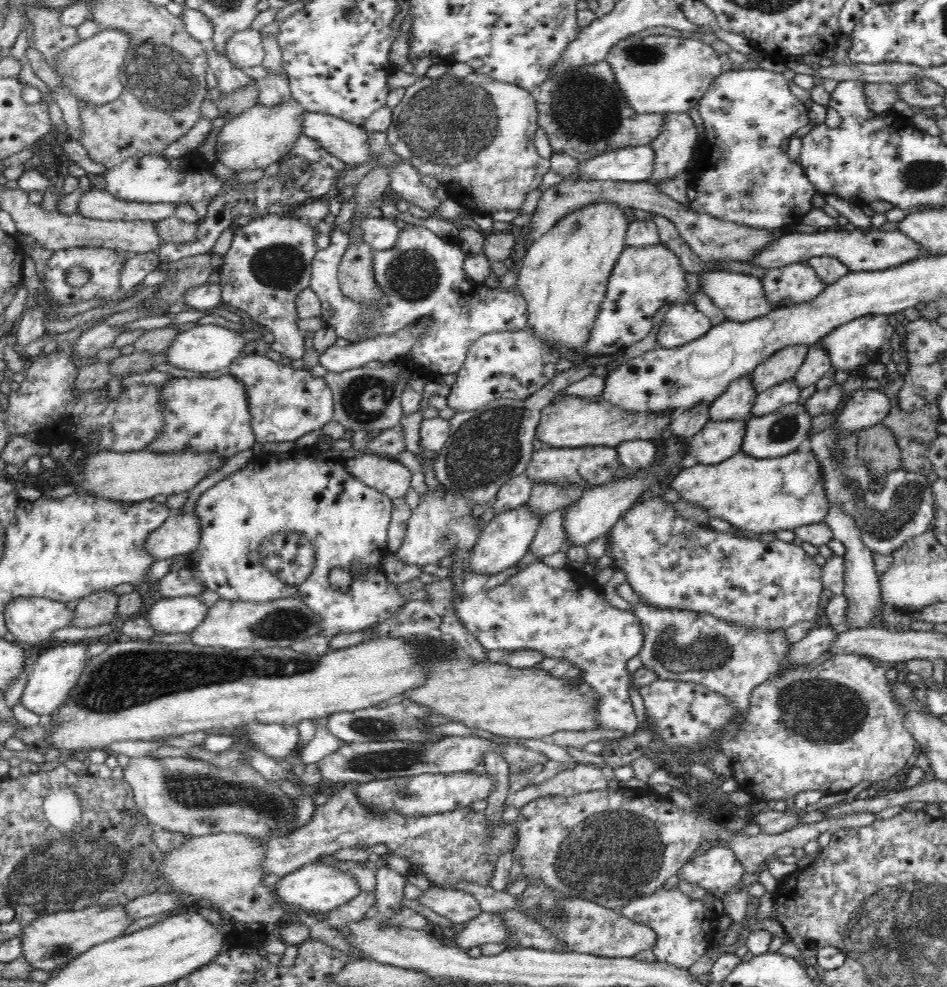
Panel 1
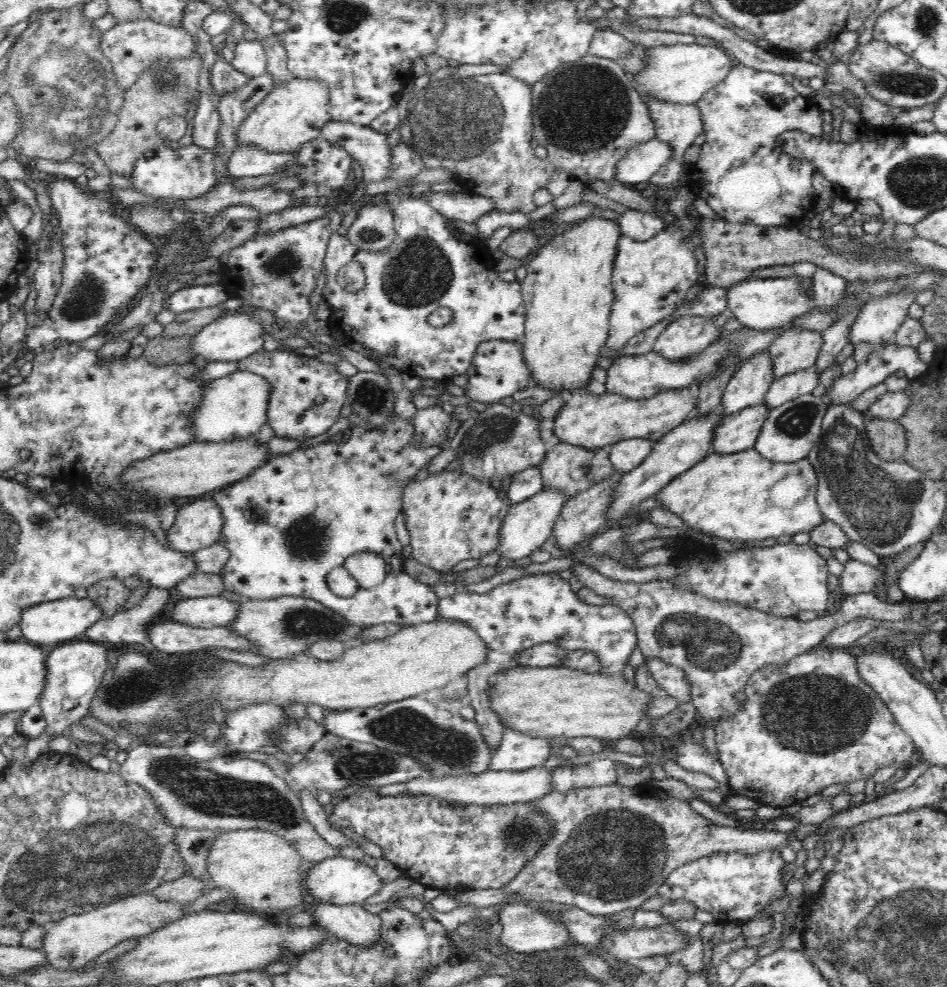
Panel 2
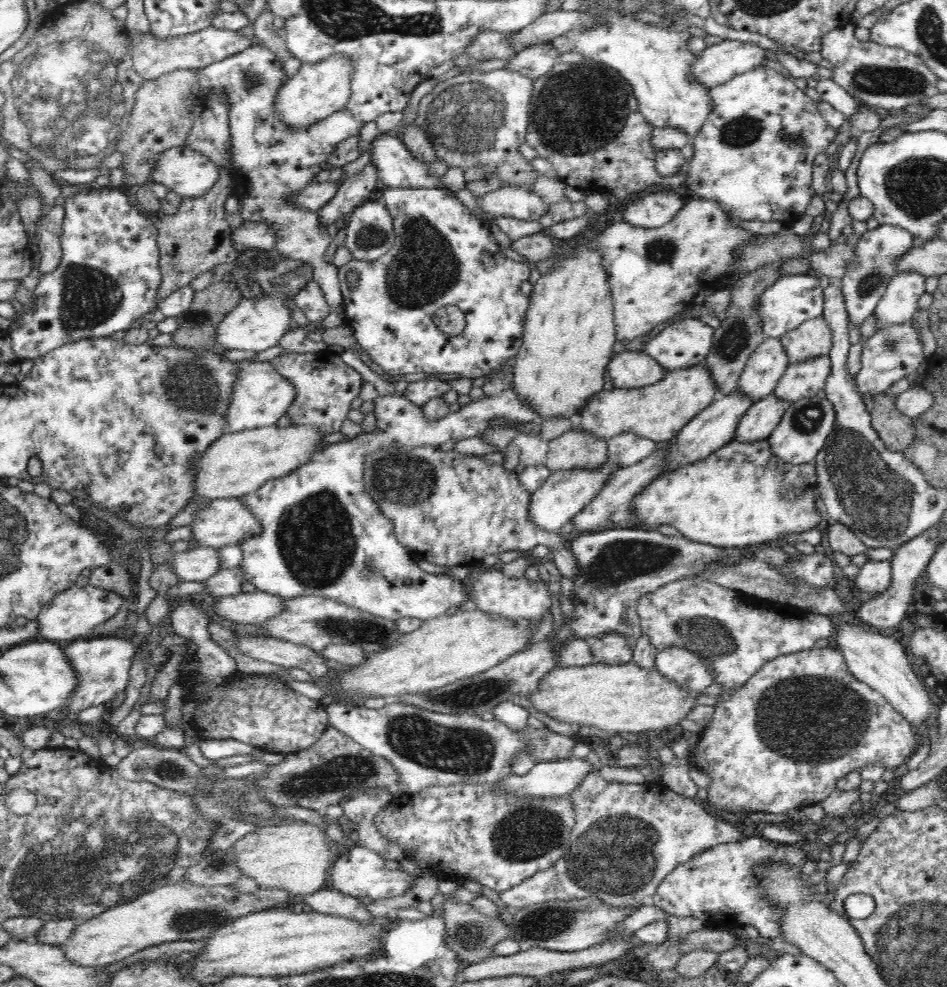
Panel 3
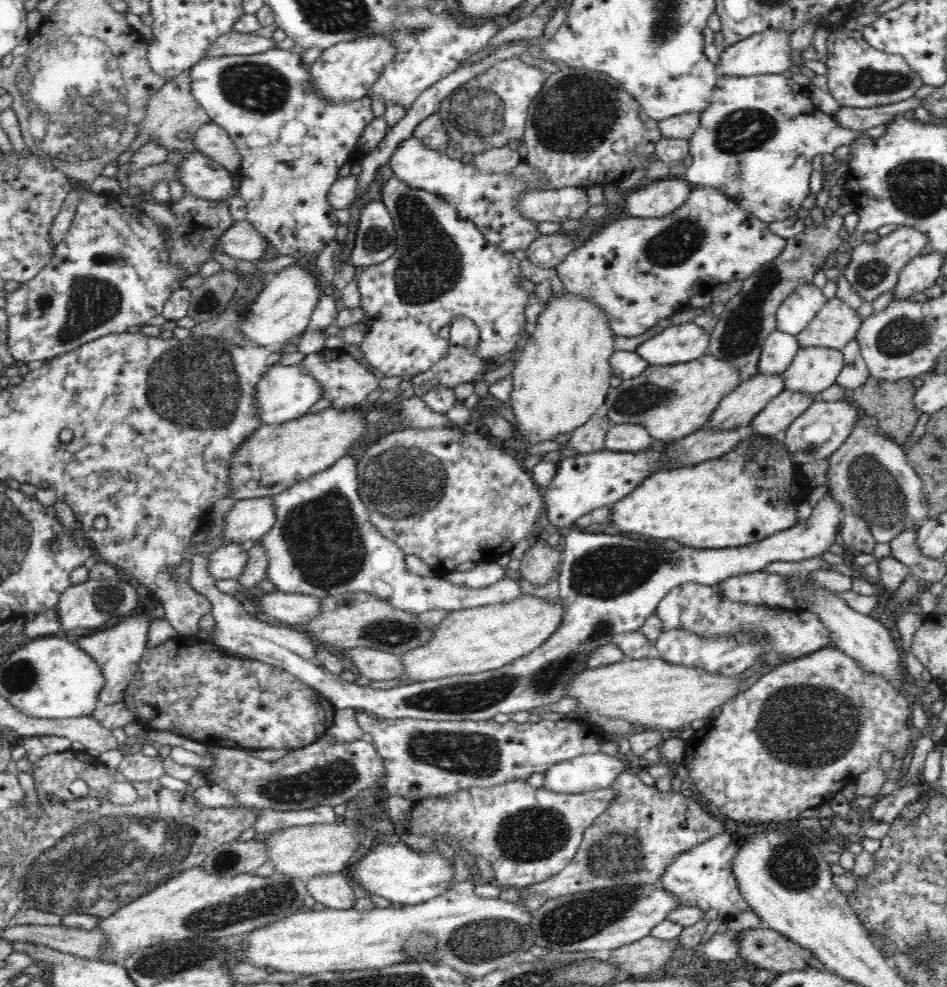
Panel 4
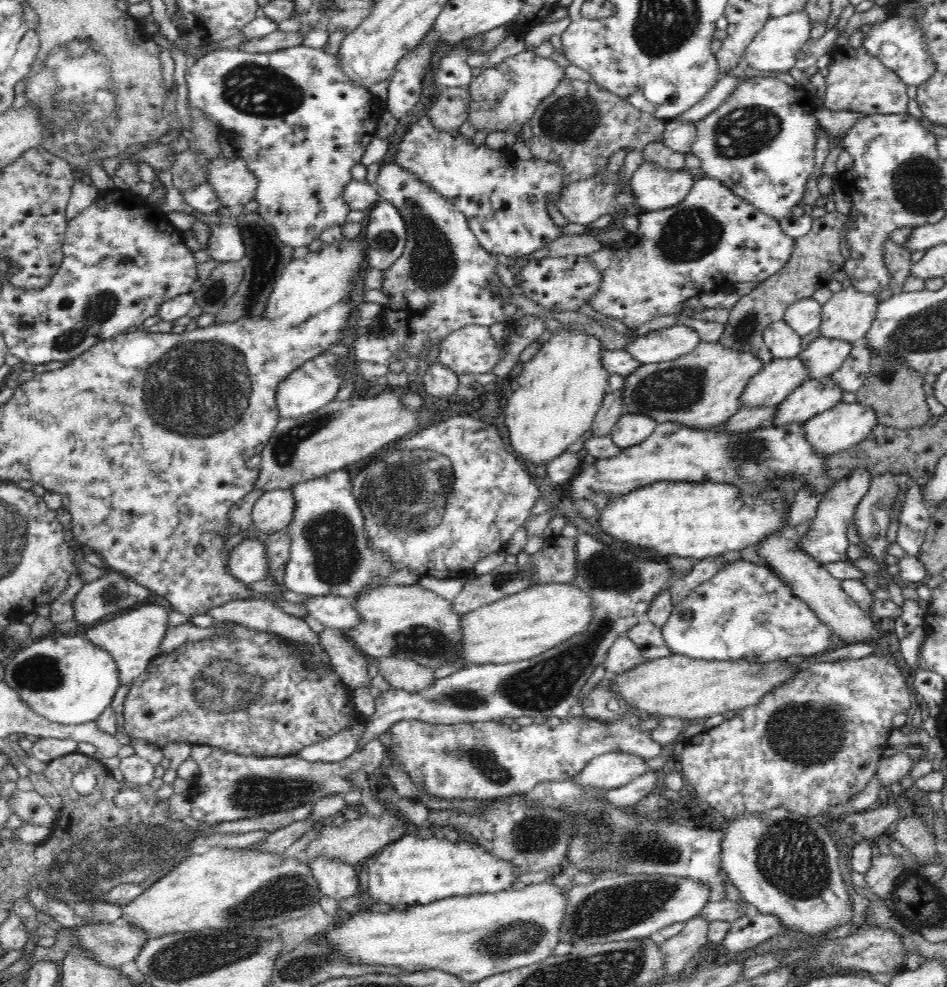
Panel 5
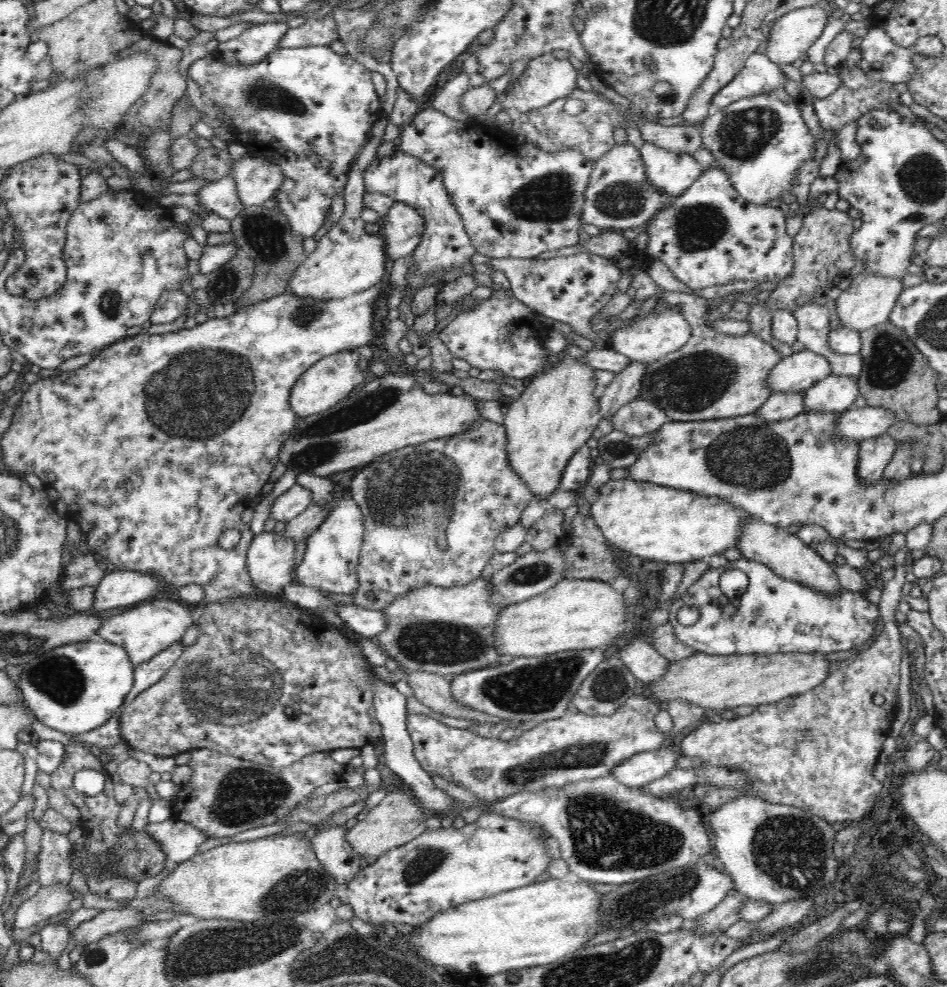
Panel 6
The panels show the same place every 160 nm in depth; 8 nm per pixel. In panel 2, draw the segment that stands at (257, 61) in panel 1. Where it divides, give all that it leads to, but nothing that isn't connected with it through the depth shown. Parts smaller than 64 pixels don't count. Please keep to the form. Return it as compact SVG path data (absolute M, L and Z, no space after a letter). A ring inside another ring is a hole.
M244 38L237 42L232 67L237 73L244 74L248 78L268 73L267 54L262 42L258 39L246 40Z

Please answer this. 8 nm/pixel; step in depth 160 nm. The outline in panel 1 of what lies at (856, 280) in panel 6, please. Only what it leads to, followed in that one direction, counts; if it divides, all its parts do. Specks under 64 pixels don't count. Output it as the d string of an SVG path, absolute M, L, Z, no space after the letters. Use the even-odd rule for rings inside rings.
M794 344L794 346L782 348L770 359L756 366L750 378L757 394L780 382L793 379L800 366L804 364L808 352L808 344Z

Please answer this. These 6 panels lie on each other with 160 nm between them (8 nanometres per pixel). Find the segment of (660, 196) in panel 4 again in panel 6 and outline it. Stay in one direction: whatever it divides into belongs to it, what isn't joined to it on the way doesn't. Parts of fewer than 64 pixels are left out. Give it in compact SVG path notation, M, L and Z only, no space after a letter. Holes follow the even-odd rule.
M645 143L640 151L647 181L674 200L682 196L704 171L687 153L672 153L650 143Z

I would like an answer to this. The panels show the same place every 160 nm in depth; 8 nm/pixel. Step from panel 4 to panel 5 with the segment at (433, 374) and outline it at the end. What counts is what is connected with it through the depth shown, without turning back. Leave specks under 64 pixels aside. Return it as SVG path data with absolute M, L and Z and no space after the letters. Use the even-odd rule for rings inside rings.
M471 324L448 334L440 343L440 365L460 374L488 374L504 357L504 349L496 347L489 327Z

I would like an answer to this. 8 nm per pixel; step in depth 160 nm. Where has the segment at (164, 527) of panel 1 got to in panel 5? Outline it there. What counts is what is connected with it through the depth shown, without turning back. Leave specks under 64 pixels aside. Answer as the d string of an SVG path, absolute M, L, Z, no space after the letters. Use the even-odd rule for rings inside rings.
M291 489L273 490L263 493L252 507L250 529L273 533L288 526L295 509L295 498Z

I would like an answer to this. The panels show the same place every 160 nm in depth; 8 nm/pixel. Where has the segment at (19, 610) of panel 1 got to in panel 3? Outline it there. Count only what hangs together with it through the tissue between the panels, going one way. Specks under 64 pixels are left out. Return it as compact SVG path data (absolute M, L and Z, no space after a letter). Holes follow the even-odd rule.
M87 581L74 585L40 609L36 619L38 620L38 639L76 640L116 615L123 601L124 599L116 593L94 587Z

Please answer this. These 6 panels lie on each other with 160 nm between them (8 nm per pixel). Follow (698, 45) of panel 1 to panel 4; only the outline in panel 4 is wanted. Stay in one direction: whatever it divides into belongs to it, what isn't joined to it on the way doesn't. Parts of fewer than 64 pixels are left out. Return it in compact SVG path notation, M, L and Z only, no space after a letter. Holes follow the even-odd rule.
M766 30L753 34L740 42L732 43L720 52L719 63L715 68L720 76L755 76L766 74L784 74L792 66L790 55L792 50L788 44L789 36L792 32L782 32L781 30Z

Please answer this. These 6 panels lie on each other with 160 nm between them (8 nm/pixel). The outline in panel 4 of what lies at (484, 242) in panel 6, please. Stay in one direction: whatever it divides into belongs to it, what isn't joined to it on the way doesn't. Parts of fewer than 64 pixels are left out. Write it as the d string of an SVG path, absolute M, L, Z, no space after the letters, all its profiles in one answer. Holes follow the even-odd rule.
M416 138L400 142L400 146L390 158L393 174L408 186L440 195L453 204L464 219L470 220L484 234L484 237L504 251L526 250L538 236L536 221L522 217L518 209L521 194L530 189L521 178L513 178L506 172L482 174L472 164L462 164L461 160L451 160L445 151L428 149Z

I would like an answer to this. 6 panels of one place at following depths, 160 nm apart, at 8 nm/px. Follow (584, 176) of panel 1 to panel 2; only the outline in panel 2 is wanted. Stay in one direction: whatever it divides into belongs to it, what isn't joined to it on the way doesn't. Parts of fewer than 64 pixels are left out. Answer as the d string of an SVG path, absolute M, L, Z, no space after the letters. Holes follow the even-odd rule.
M656 138L632 148L616 165L615 178L623 184L651 180L651 176L671 160L672 145Z

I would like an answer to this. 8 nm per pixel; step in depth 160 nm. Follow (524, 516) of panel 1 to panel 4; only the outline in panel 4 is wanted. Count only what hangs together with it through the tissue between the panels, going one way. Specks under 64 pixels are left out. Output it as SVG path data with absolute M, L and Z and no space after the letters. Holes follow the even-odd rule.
M655 440L652 447L644 452L612 452L605 448L600 452L592 452L590 454L566 454L562 460L557 464L558 470L556 476L551 480L547 486L544 494L544 502L546 506L546 516L548 522L551 523L551 529L557 529L565 532L572 527L575 527L575 522L592 512L595 508L602 508L602 506L611 506L613 503L622 500L628 496L644 479L647 479L652 473L670 468L663 468L661 464L665 461L665 448L671 441Z

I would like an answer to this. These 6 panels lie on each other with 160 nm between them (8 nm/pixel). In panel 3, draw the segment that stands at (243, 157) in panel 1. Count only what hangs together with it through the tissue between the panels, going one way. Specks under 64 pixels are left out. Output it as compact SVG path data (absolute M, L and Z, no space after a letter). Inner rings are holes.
M341 53L328 56L326 60L320 60L320 62L302 65L298 69L298 73L289 78L278 92L274 109L278 113L280 123L284 123L288 129L301 130L327 119L333 113L342 112L346 104L348 104L348 100L352 98L352 74L354 74L353 60Z

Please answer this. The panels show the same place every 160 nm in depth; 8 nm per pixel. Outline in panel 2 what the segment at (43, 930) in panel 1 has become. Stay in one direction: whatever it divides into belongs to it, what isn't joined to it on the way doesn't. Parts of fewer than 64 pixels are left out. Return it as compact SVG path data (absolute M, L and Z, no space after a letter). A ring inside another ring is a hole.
M149 893L140 894L138 896L126 897L125 899L114 902L114 904L109 904L108 906L100 907L91 910L90 912L85 912L84 914L65 916L63 919L55 920L52 923L46 924L45 935L44 938L42 939L40 949L43 950L44 954L46 955L47 964L50 964L52 967L60 970L70 970L70 971L77 970L83 967L87 962L94 960L94 958L96 958L97 956L104 954L106 950L110 950L115 944L118 944L121 940L127 938L135 938L136 940L138 940L141 936L149 935L153 930L156 930L157 928L160 928L161 926L164 926L169 922L178 920L180 917L183 917L186 914L182 910L184 906L188 905L189 903L190 902L188 902L187 904L176 904L175 902L171 902L171 900L162 900L161 898L157 898L157 896L152 896Z

